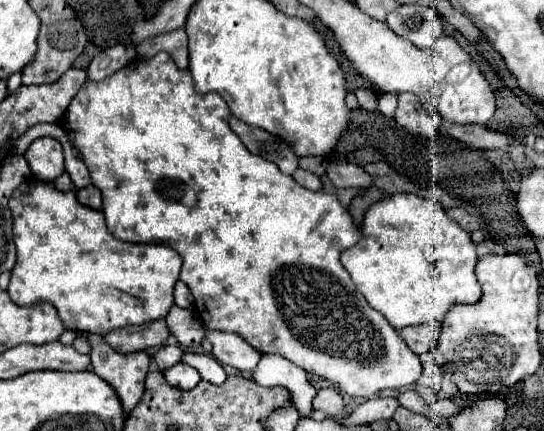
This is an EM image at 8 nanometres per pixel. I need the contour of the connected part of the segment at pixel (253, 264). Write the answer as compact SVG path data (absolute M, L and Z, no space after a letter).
M158 53L152 59L136 59L128 63L124 69L116 71L114 75L106 77L100 83L88 81L72 99L68 105L68 111L64 115L64 131L80 151L80 157L90 169L90 177L94 185L102 191L102 213L106 217L108 229L114 233L116 239L128 241L128 243L160 243L168 245L174 251L180 253L184 265L180 273L180 281L184 281L192 295L194 295L194 311L198 319L204 323L208 331L226 331L226 333L236 333L240 335L248 345L252 345L256 351L262 355L280 355L294 365L302 367L306 373L318 375L332 385L340 387L346 395L352 397L372 397L378 391L384 389L400 389L406 385L412 385L420 379L422 375L422 365L416 353L404 345L404 339L398 335L398 331L382 317L380 311L372 309L364 295L356 289L352 283L348 271L340 263L340 253L352 245L356 245L362 237L360 229L354 225L348 209L342 207L342 203L336 199L336 195L324 193L324 191L310 191L302 185L298 185L290 175L280 173L276 165L270 161L252 155L244 143L238 139L236 133L228 127L228 117L230 109L226 101L218 93L198 93L194 89L194 81L190 71L182 71L176 67L172 57L168 53Z

